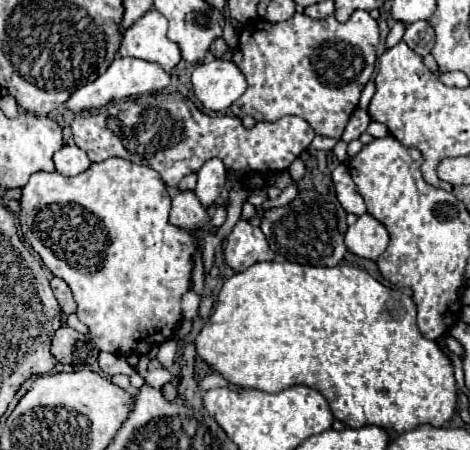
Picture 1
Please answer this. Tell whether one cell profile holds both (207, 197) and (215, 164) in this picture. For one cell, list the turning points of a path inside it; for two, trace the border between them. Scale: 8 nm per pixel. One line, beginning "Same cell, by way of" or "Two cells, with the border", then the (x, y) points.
Same cell, by way of (206, 170)

